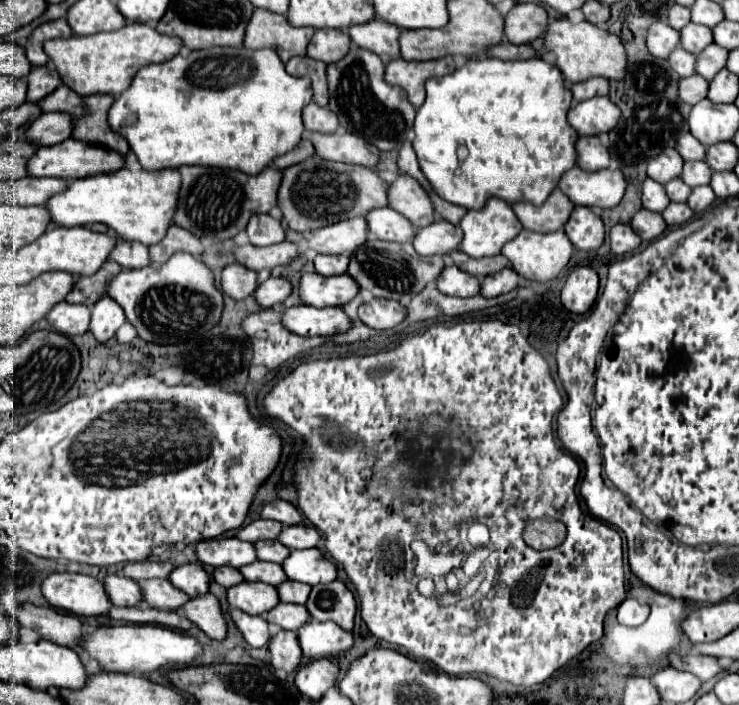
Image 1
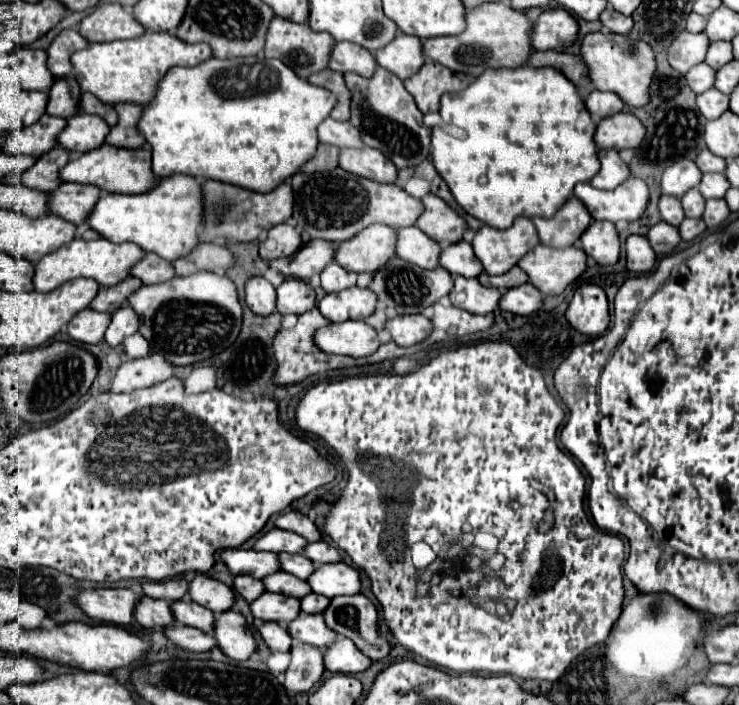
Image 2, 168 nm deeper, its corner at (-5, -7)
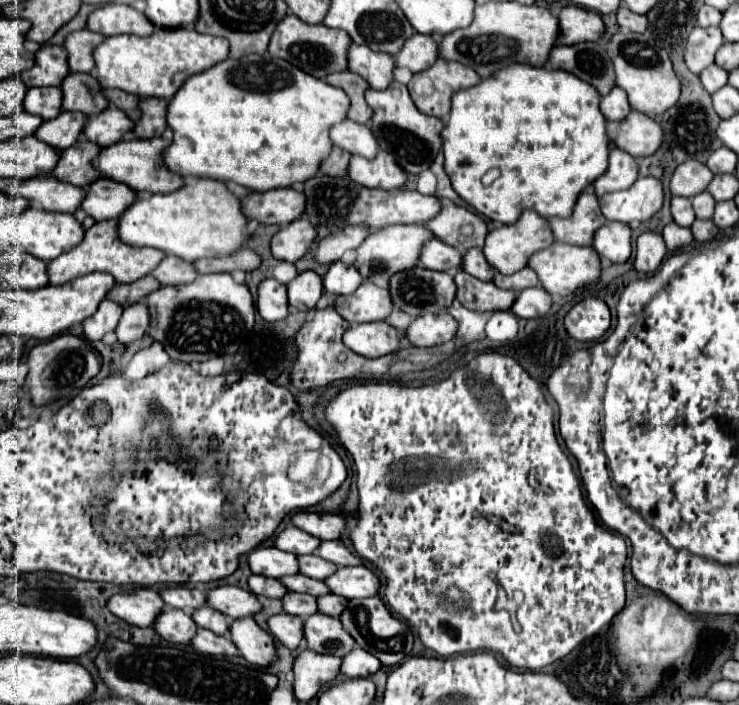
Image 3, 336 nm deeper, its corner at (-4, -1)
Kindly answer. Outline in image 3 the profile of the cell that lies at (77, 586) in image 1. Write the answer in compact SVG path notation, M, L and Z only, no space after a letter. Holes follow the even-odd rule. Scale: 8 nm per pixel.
M148 588L134 590L132 594L116 594L108 600L108 610L112 614L140 628L152 626L156 620L156 614L164 610L164 606L166 604L160 598L160 594Z

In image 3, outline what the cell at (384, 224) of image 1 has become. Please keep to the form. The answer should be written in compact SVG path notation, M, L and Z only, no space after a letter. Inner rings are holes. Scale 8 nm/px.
M434 238L424 246L420 254L420 264L428 270L438 270L438 272L458 270L462 268L462 252Z

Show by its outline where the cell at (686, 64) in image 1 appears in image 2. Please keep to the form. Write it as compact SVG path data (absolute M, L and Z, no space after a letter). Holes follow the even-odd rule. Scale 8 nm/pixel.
M697 64L697 66L693 66L693 68L685 74L685 80L687 80L689 88L691 88L695 94L701 94L701 92L713 88L715 70L709 68L707 64Z

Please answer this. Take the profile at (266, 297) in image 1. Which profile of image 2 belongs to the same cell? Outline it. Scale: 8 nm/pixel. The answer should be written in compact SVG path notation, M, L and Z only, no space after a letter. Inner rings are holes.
M287 278L277 288L277 312L279 314L303 314L315 306L315 292L307 282Z

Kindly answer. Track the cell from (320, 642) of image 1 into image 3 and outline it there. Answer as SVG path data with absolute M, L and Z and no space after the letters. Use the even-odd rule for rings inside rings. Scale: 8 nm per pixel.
M362 648L352 650L342 662L342 674L348 678L366 678L370 674L376 674L380 668L382 662Z

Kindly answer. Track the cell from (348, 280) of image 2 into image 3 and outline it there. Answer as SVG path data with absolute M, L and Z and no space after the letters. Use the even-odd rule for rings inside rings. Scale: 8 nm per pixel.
M334 262L324 276L324 288L332 294L352 294L362 284L362 276L354 266L348 266L344 262Z

